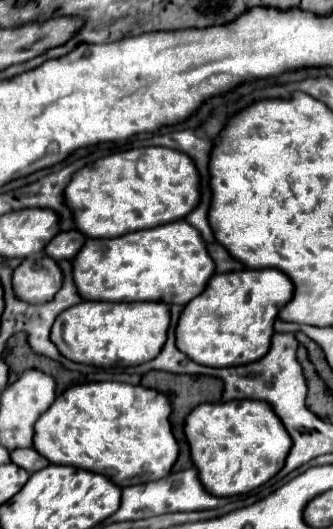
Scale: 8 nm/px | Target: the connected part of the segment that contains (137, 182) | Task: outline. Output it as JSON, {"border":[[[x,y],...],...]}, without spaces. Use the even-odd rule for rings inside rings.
{"border":[[[135,148],[101,158],[95,164],[89,164],[79,172],[75,172],[73,180],[65,188],[65,200],[73,210],[75,228],[81,230],[85,236],[117,238],[135,230],[145,230],[185,218],[189,212],[197,208],[201,200],[199,182],[201,182],[199,170],[195,168],[195,162],[187,154],[171,148]]]}

